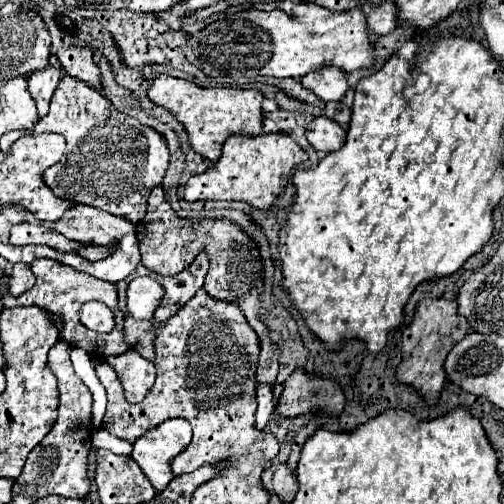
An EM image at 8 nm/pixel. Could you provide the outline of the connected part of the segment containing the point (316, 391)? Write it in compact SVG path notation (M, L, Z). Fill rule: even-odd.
M295 368L283 386L283 394L277 404L277 412L283 418L299 416L305 412L327 410L329 414L341 414L345 406L345 396L339 388L339 382L327 376L307 374L305 368Z

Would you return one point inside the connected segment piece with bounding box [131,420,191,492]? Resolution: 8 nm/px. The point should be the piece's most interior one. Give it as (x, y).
(154, 451)

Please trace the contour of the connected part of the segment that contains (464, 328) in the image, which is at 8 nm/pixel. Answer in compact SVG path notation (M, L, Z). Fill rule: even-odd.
M421 298L415 320L403 332L403 360L397 368L399 382L415 386L429 404L435 404L443 384L445 384L445 358L455 342L463 340L465 334L471 332L471 324L463 316L457 314L457 300L439 298Z

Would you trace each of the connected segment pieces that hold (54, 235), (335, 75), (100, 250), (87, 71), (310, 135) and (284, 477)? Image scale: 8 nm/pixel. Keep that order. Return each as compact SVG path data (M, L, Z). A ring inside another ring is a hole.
M17 224L11 230L11 244L25 246L25 244L47 244L47 246L59 246L63 244L63 236L59 232L43 230L41 226L33 224Z
M323 66L301 78L303 86L311 88L321 100L341 102L347 92L347 72L333 66Z
M91 244L87 250L83 250L81 254L83 254L83 258L87 258L87 260L101 260L101 258L107 258L107 254L109 254L109 250L111 250L111 246L97 246L97 244Z
M77 46L75 48L63 48L57 52L57 58L63 66L63 70L69 76L75 76L87 84L91 84L93 88L101 88L101 70L93 60L93 48L89 46Z
M327 116L313 118L307 126L305 136L317 152L333 152L345 144L345 128Z
M273 462L269 468L265 468L263 486L271 494L279 494L283 498L283 502L291 502L299 488L295 472L291 472L287 468L287 464L283 464L283 462Z

